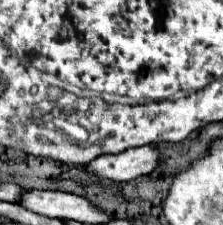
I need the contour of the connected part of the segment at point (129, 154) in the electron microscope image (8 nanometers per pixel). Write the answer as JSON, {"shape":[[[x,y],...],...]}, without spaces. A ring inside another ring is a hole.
{"shape":[[[152,146],[130,148],[120,154],[104,154],[96,156],[92,162],[84,166],[84,170],[92,176],[108,178],[114,182],[128,182],[138,176],[150,174],[158,162],[160,154]]]}

